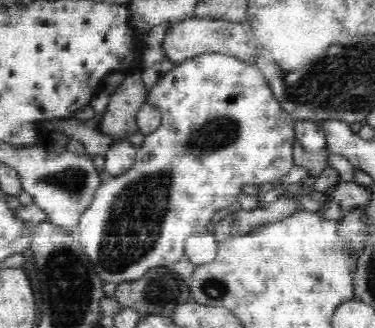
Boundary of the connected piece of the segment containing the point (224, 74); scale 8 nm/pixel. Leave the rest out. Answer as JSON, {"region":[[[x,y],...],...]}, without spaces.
{"region":[[[208,53],[183,60],[175,63],[173,68],[166,72],[153,88],[147,90],[146,102],[155,106],[161,113],[160,126],[145,135],[143,143],[137,149],[134,164],[130,169],[119,174],[118,177],[113,177],[111,181],[101,183],[98,186],[90,206],[82,213],[78,224],[78,234],[76,235],[78,243],[82,246],[85,257],[89,259],[97,277],[105,283],[120,285],[124,282],[139,280],[152,269],[172,267],[174,263],[184,259],[185,241],[189,236],[198,232],[205,232],[206,225],[216,216],[218,210],[238,202],[238,198],[243,192],[264,188],[267,183],[286,176],[292,170],[294,162],[296,120],[283,109],[263,75],[263,71],[258,70],[256,65],[252,63],[222,53]]]}

